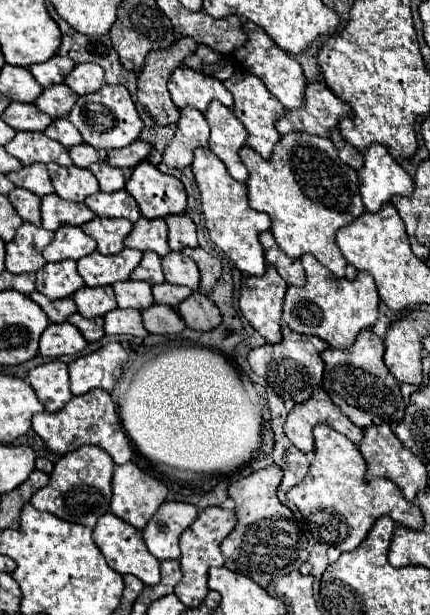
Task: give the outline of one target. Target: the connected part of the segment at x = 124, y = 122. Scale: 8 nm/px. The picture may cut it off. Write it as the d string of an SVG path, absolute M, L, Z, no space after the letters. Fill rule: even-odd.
M103 85L97 93L79 97L69 113L69 121L81 133L83 143L99 147L99 149L127 147L139 139L139 133L143 129L143 121L131 101L127 87L123 85Z

